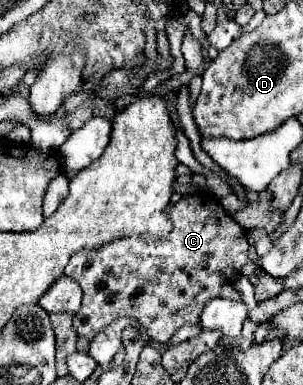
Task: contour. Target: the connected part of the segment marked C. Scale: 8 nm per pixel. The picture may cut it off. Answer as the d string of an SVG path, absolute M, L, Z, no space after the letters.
M190 195L182 197L178 203L170 203L165 213L172 221L174 229L162 241L124 237L102 245L100 249L84 249L72 255L70 263L64 269L64 275L78 281L84 291L82 307L74 315L74 329L80 337L92 339L112 321L120 317L134 317L140 321L152 341L166 343L182 323L198 323L204 305L210 299L220 297L220 289L224 285L232 285L242 277L240 269L248 261L248 239L244 235L244 229L230 215L226 215L218 203L208 201L200 205Z

